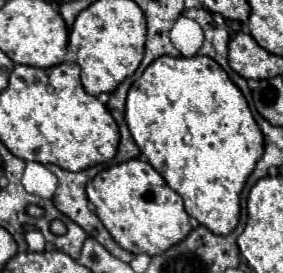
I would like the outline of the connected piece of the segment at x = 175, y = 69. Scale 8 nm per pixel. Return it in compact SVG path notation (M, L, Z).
M159 57L131 85L127 95L125 121L147 157L147 161L165 177L167 185L183 197L185 211L205 225L211 233L227 235L239 223L239 195L255 163L263 153L263 133L257 127L249 105L237 85L211 57Z

